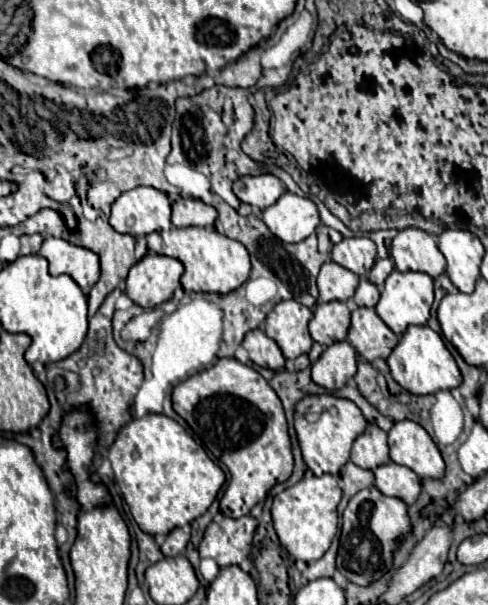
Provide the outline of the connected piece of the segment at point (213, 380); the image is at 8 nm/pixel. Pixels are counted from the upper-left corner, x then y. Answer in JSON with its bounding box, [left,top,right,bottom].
[172,358,294,518]

